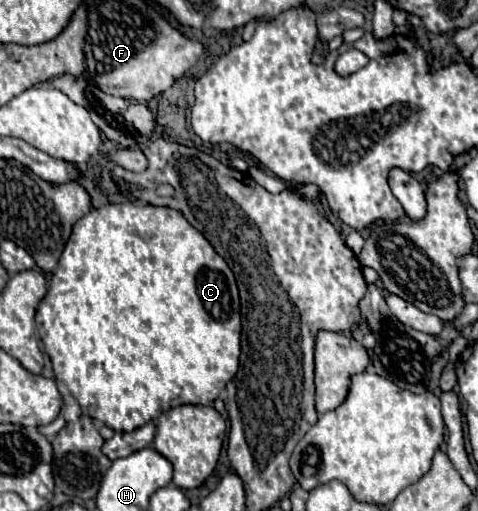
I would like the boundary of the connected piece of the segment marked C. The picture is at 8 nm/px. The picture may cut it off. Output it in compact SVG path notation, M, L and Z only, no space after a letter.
M133 202L123 204L107 204L101 208L91 208L83 218L73 224L71 236L65 244L65 250L57 262L57 268L51 276L51 286L45 298L39 302L35 312L37 332L43 342L45 352L51 358L55 380L75 396L81 406L81 412L103 422L115 432L131 432L151 420L157 420L161 412L181 406L181 404L213 404L225 384L235 376L239 368L239 352L241 352L241 306L239 292L235 284L235 276L227 262L213 250L199 230L195 230L181 212L165 206L137 206Z

